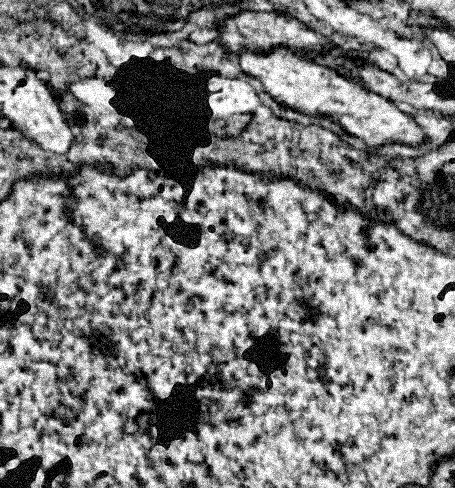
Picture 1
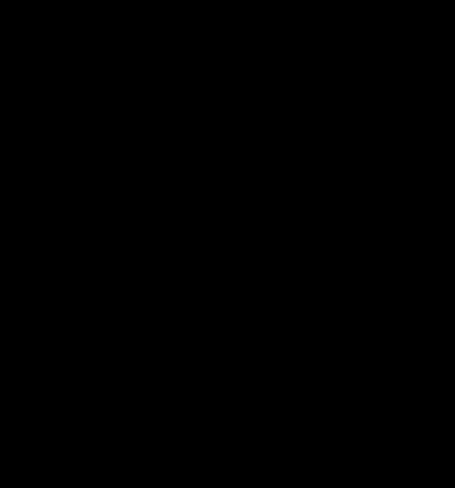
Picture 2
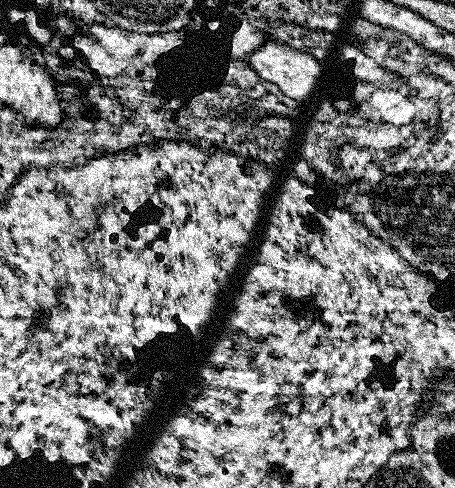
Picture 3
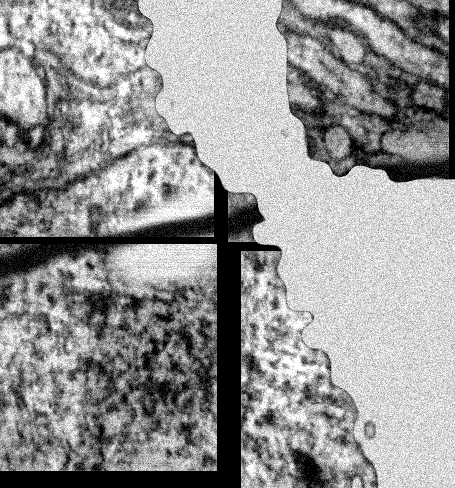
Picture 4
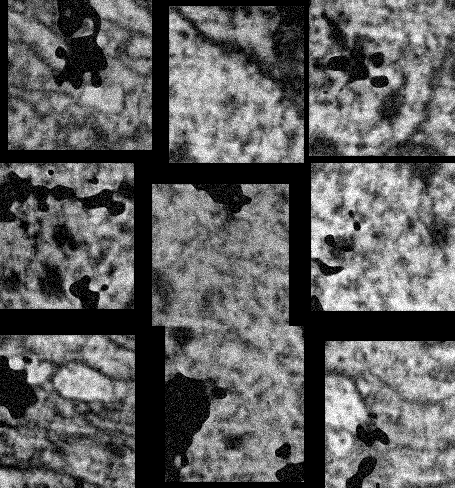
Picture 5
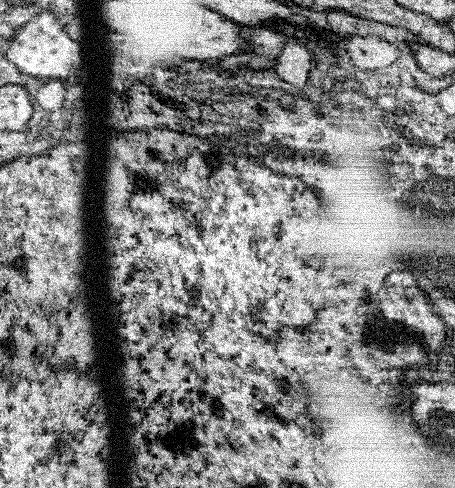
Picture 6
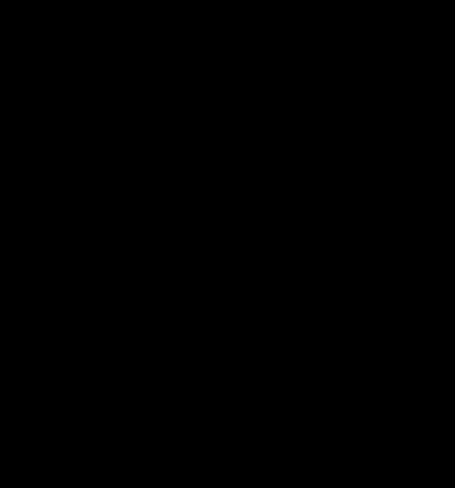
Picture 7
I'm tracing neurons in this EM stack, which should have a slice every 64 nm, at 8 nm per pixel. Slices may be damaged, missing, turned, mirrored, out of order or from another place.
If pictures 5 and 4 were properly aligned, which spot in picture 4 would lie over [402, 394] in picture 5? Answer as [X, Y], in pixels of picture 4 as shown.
[82, 63]

